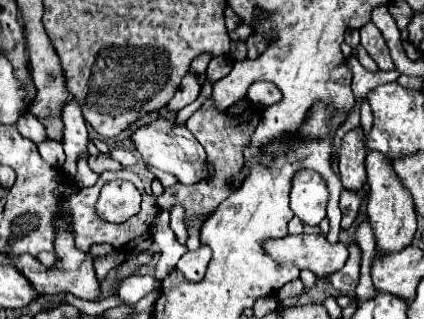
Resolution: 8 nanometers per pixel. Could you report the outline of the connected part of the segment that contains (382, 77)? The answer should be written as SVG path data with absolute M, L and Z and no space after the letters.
M355 56L347 59L346 65L353 72L353 93L357 100L366 98L367 94L376 87L396 81L400 76L395 69L393 71L370 72L365 69Z

